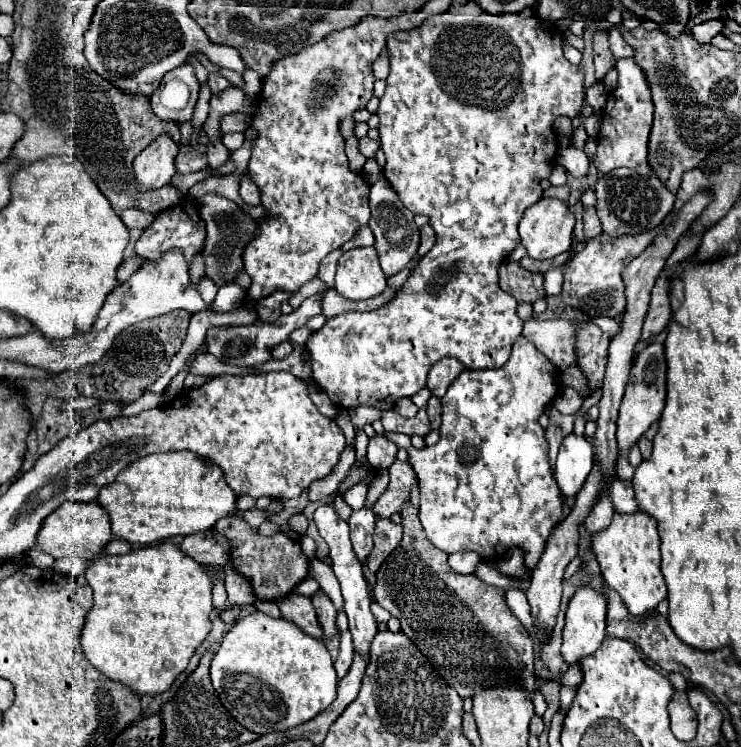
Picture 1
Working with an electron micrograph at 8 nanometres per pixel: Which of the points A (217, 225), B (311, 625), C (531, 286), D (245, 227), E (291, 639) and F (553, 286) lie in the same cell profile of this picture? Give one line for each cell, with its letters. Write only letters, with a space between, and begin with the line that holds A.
A D
B
C
E
F

